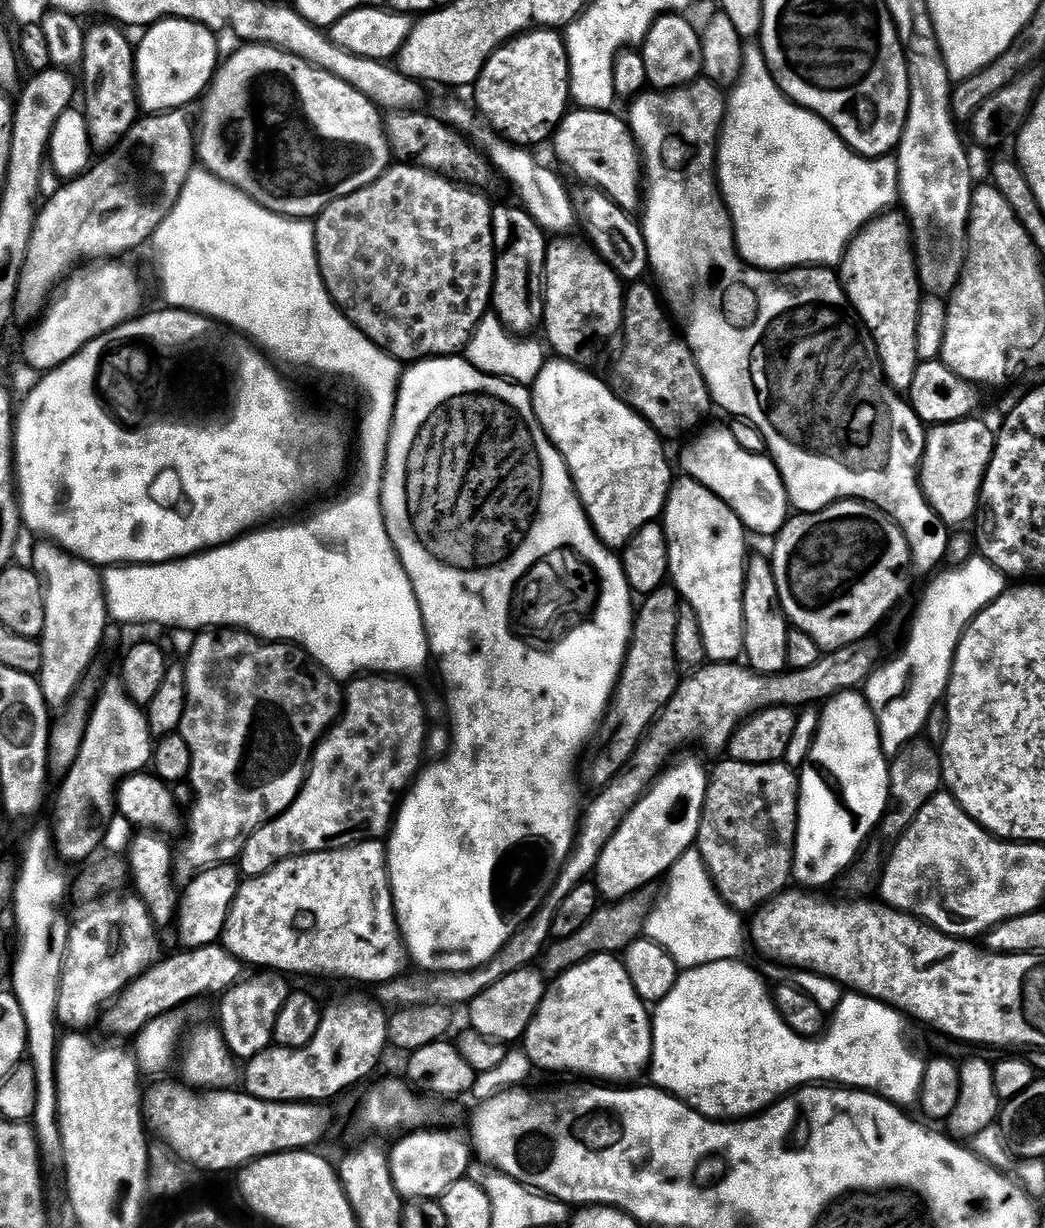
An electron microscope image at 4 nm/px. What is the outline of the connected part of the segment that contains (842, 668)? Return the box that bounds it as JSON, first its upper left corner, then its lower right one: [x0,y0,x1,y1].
[375,635,885,1010]

